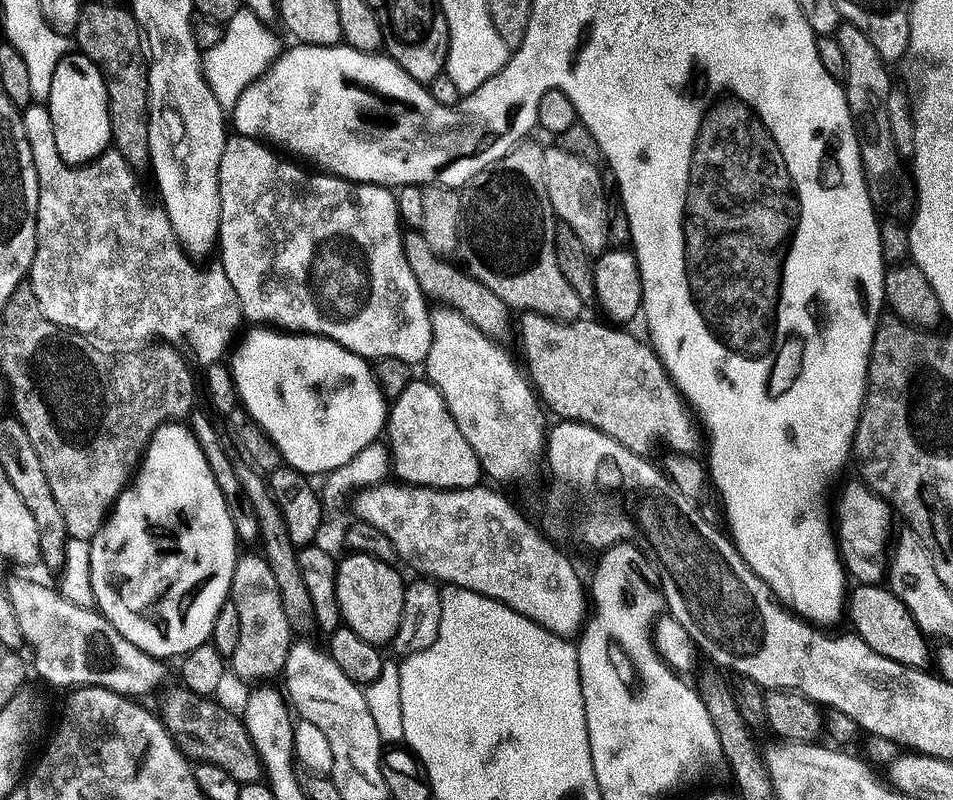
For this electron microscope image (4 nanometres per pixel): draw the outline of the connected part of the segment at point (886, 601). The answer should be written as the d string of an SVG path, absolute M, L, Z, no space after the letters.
M857 585L849 595L848 618L854 624L853 631L878 655L890 658L908 668L925 669L932 660L932 650L926 641L921 625L909 612L908 605L901 602L891 589L881 585Z

